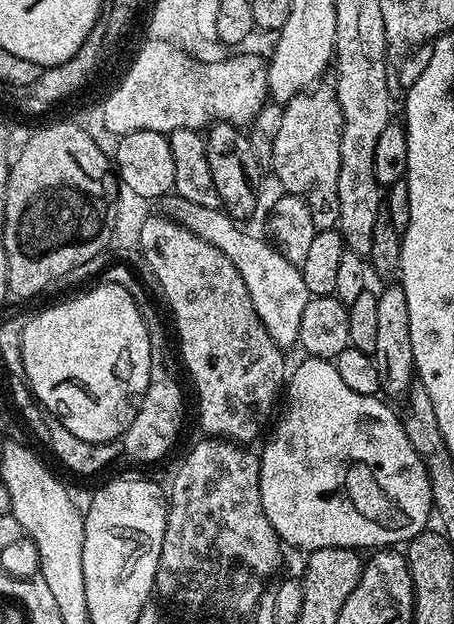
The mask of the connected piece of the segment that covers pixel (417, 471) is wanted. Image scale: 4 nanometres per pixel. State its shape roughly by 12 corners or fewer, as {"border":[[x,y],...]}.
{"border":[[332,360],[292,366],[260,450],[286,546],[426,532],[423,459]]}

